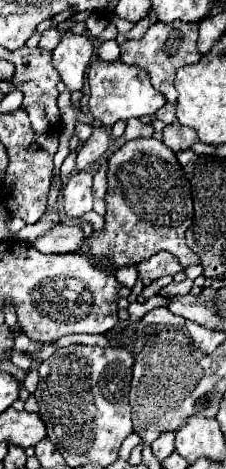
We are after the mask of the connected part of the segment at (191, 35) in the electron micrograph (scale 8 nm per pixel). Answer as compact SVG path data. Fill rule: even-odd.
M172 21L172 23L154 23L148 27L148 31L144 33L142 39L128 39L120 45L120 61L124 61L126 65L134 65L140 67L144 71L148 71L152 85L156 91L160 91L168 103L176 103L176 87L174 87L174 73L180 67L186 65L194 65L202 59L198 45L198 23L184 23L184 21Z

